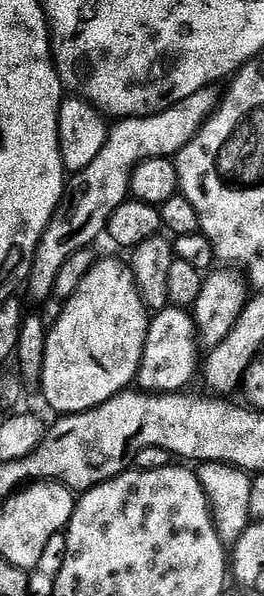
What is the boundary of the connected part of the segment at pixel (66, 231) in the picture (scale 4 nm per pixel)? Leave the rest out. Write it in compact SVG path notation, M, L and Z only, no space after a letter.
M217 85L205 86L200 88L200 92L192 92L188 100L180 100L180 104L172 104L172 108L164 112L143 118L124 118L109 127L106 143L88 168L73 175L74 191L71 194L69 191L68 201L58 203L58 209L38 241L38 248L24 278L26 294L32 301L51 301L56 272L64 268L64 260L76 252L93 247L93 242L105 235L112 212L116 212L116 208L127 201L135 168L149 158L173 159L200 133L222 100L223 91L218 89Z

